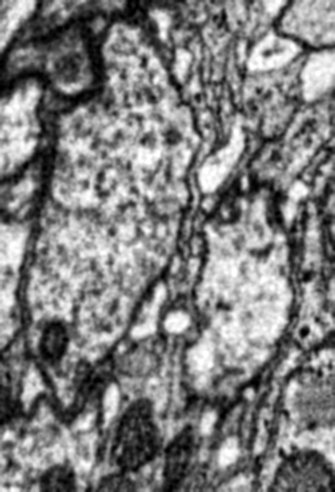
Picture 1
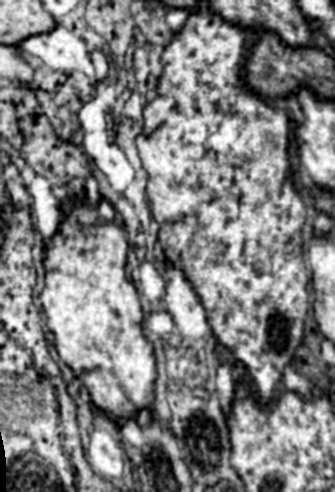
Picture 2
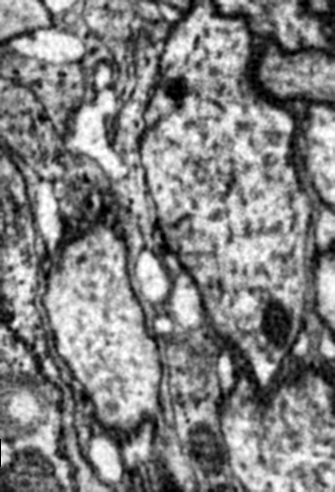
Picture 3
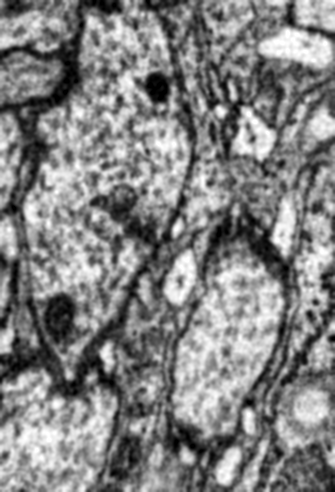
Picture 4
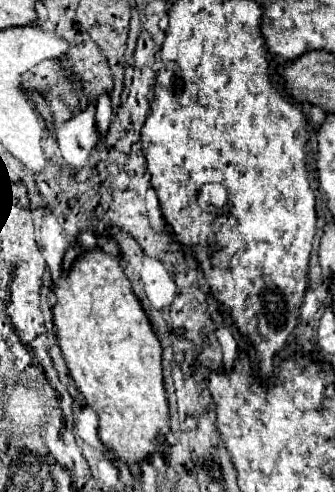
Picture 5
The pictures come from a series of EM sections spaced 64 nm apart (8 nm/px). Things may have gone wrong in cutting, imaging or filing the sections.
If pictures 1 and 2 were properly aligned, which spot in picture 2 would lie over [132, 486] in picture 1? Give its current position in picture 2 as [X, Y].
[202, 486]

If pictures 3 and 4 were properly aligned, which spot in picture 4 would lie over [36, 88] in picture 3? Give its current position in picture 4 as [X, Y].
[298, 88]

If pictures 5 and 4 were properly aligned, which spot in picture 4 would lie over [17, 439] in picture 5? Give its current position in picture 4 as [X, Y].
[317, 439]

